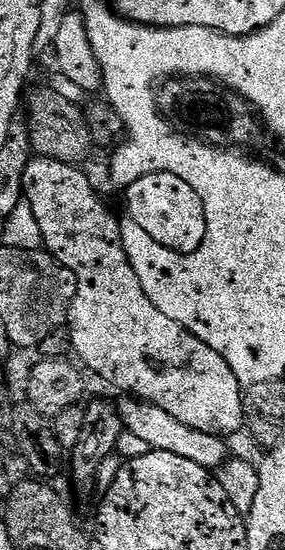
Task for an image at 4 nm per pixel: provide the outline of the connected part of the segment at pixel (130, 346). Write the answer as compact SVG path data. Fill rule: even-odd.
M35 156L25 168L23 177L23 197L37 216L47 253L73 271L77 280L77 292L67 317L74 357L109 385L124 390L124 395L165 408L173 420L181 420L181 424L189 424L189 428L197 428L197 432L228 436L244 429L245 390L237 376L233 376L233 368L229 368L229 364L225 364L209 344L190 334L184 326L177 324L177 320L169 320L169 316L165 316L165 312L145 296L137 272L133 272L133 264L129 264L129 256L125 256L121 244L120 219L115 218L114 212L99 199L98 192L79 169L78 165L70 162Z

